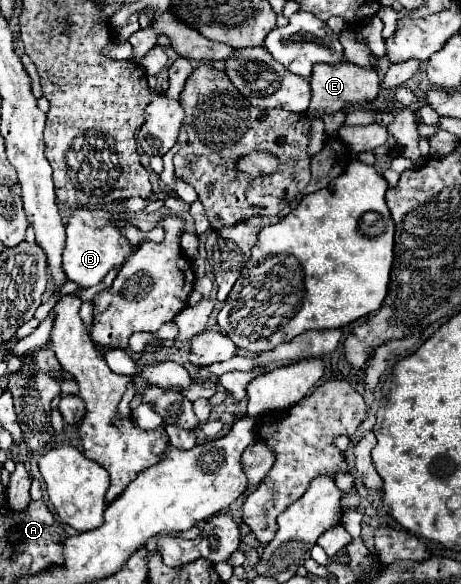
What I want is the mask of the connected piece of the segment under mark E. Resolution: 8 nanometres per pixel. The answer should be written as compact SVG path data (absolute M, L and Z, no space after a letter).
M342 60L338 64L316 64L312 68L310 86L312 86L310 110L338 112L338 110L342 110L346 106L354 106L354 104L362 104L362 102L372 102L378 96L378 92L380 92L380 78L370 68L362 68L358 64Z

